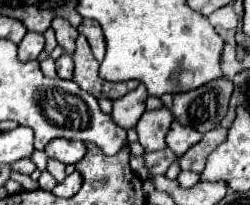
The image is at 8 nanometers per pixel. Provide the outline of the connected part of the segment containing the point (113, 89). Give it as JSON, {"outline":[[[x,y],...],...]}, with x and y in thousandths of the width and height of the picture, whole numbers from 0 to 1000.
{"outline":[[[324,171],[308,180],[308,249],[292,268],[292,298],[300,298],[300,376],[292,376],[292,395],[332,444],[364,454],[388,483],[428,473],[428,483],[452,493],[452,483],[492,473],[500,454],[532,444],[556,415],[556,395],[508,395],[508,405],[428,405],[428,395],[412,395],[396,376],[396,307],[372,278],[348,190],[332,190]]]}

